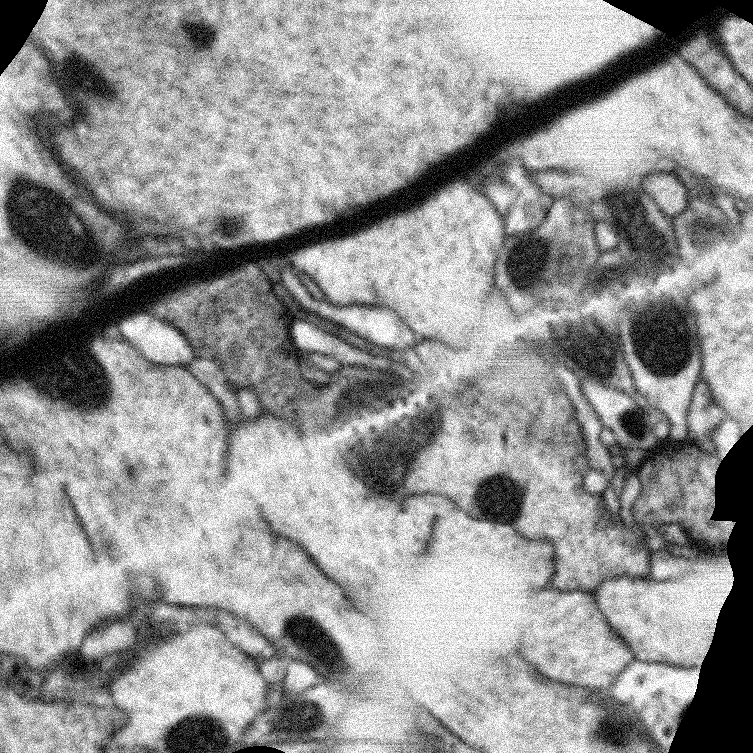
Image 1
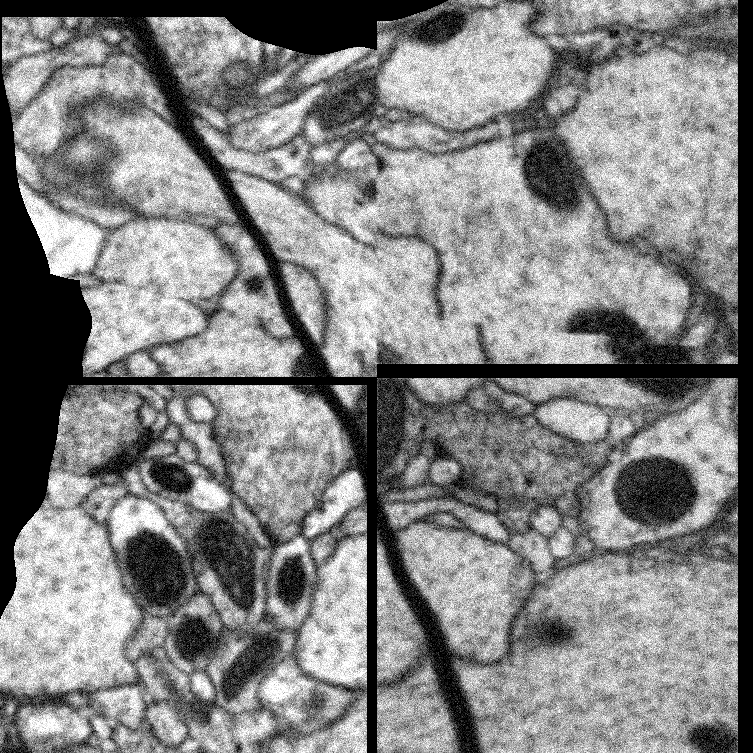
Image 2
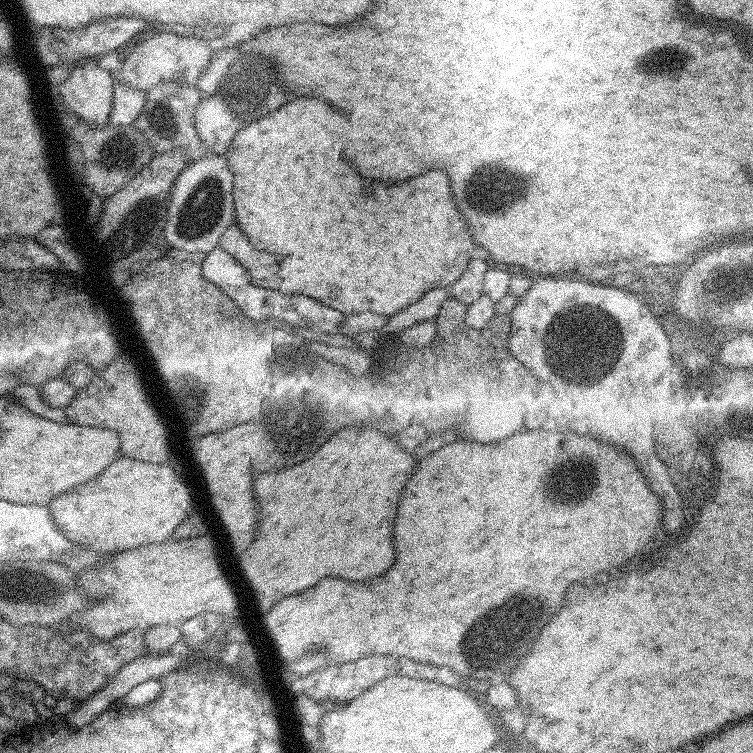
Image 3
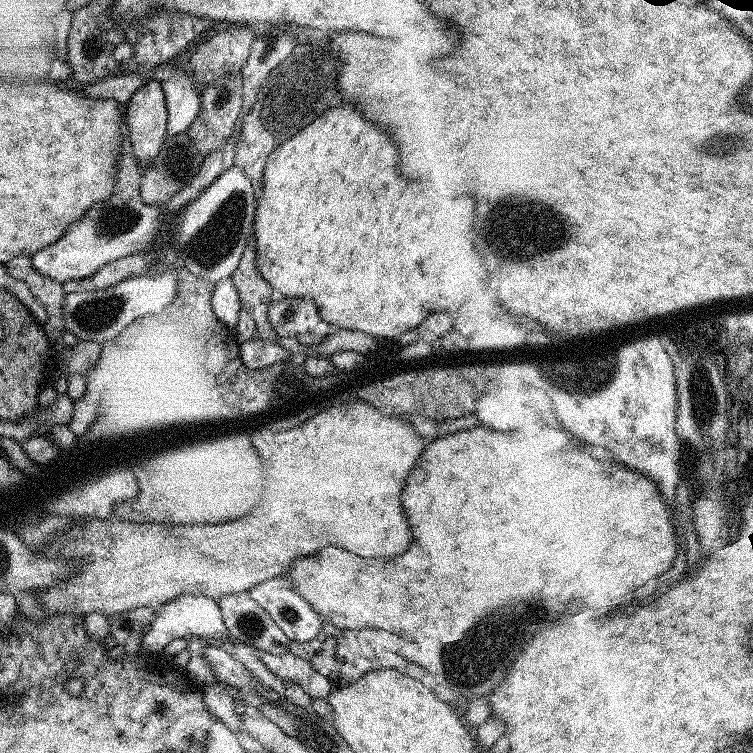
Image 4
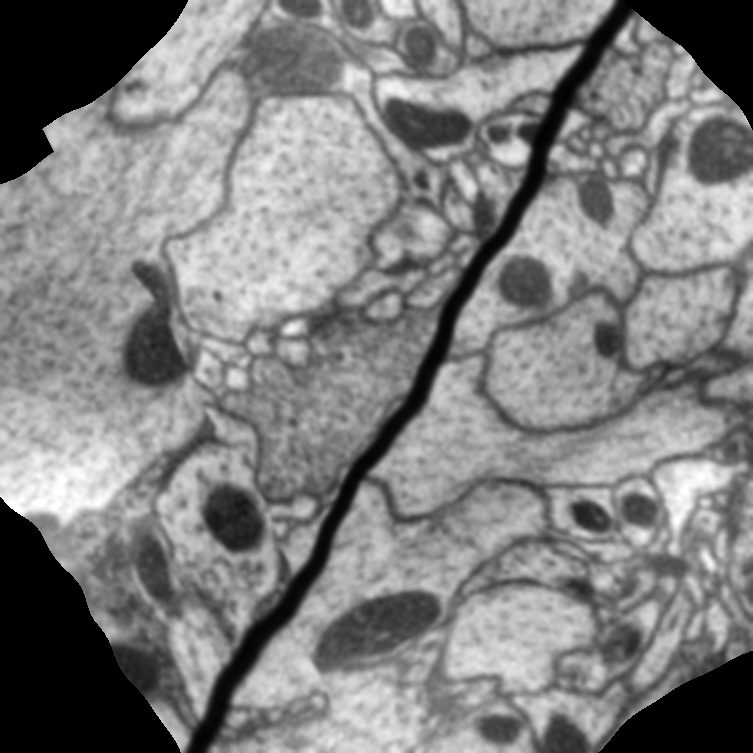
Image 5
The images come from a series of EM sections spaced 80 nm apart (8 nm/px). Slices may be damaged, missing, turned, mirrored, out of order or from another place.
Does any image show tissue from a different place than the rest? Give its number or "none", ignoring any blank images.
none

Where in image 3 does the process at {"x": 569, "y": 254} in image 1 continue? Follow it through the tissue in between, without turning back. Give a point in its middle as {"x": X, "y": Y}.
{"x": 166, "y": 119}

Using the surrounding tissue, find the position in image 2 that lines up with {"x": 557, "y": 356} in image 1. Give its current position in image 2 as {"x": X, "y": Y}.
{"x": 245, "y": 531}

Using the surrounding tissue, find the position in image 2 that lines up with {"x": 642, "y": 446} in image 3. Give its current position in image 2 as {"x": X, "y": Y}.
{"x": 732, "y": 396}

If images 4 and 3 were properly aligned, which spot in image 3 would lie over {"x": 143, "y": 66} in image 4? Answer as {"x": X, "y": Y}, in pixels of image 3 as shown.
{"x": 81, "y": 57}

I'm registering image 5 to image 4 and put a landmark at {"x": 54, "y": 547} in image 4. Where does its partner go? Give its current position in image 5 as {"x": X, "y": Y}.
{"x": 744, "y": 361}

